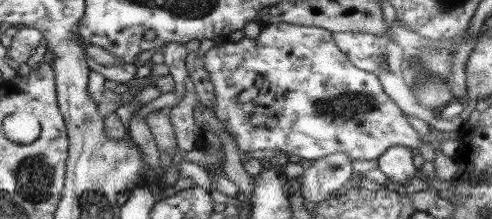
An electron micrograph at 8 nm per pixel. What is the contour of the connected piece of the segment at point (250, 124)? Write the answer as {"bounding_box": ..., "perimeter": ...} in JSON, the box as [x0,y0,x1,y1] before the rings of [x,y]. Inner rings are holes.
{"bounding_box":[199,22,432,163],"perimeter":[[[278,22],[275,24],[270,24],[269,26],[261,28],[260,34],[256,38],[243,38],[237,42],[231,42],[226,38],[222,38],[221,45],[214,45],[210,50],[206,51],[204,54],[199,55],[204,63],[204,69],[208,71],[210,76],[210,81],[214,85],[214,113],[218,118],[218,121],[224,125],[224,129],[228,131],[230,137],[236,141],[240,152],[248,153],[255,151],[280,151],[287,155],[298,155],[301,159],[307,160],[313,163],[315,160],[321,159],[326,155],[332,155],[334,153],[346,153],[350,158],[351,162],[356,160],[378,160],[390,147],[393,146],[403,146],[406,148],[420,148],[423,145],[432,145],[432,143],[423,143],[422,137],[416,132],[414,126],[408,122],[404,112],[400,110],[398,103],[394,102],[394,99],[390,98],[390,95],[386,94],[384,88],[382,88],[381,80],[378,79],[374,72],[369,72],[362,70],[354,66],[354,63],[349,59],[349,56],[345,54],[337,46],[336,39],[333,37],[333,33],[321,27],[312,26],[301,26],[292,25],[291,23]],[[246,89],[256,89],[258,95],[254,97],[248,103],[240,103],[238,101],[238,95],[244,93]]]}

